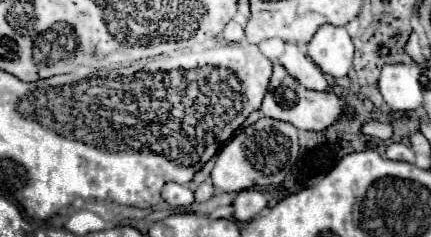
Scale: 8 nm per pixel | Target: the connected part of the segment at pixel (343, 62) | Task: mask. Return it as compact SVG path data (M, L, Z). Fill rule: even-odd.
M322 25L308 43L308 57L332 77L346 77L352 65L354 45L344 27Z

